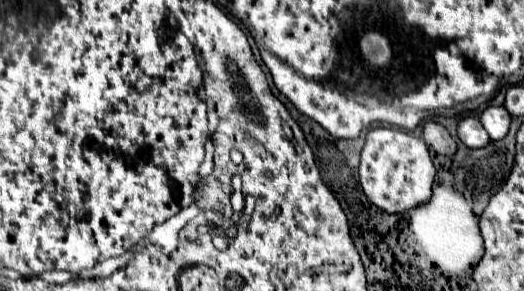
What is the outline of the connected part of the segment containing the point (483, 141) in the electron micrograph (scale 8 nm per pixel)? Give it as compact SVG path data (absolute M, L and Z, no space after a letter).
M465 115L461 117L461 121L457 123L457 137L471 149L479 149L479 147L485 147L491 139L489 135L485 133L483 125L479 123L477 117L471 117L471 115Z

